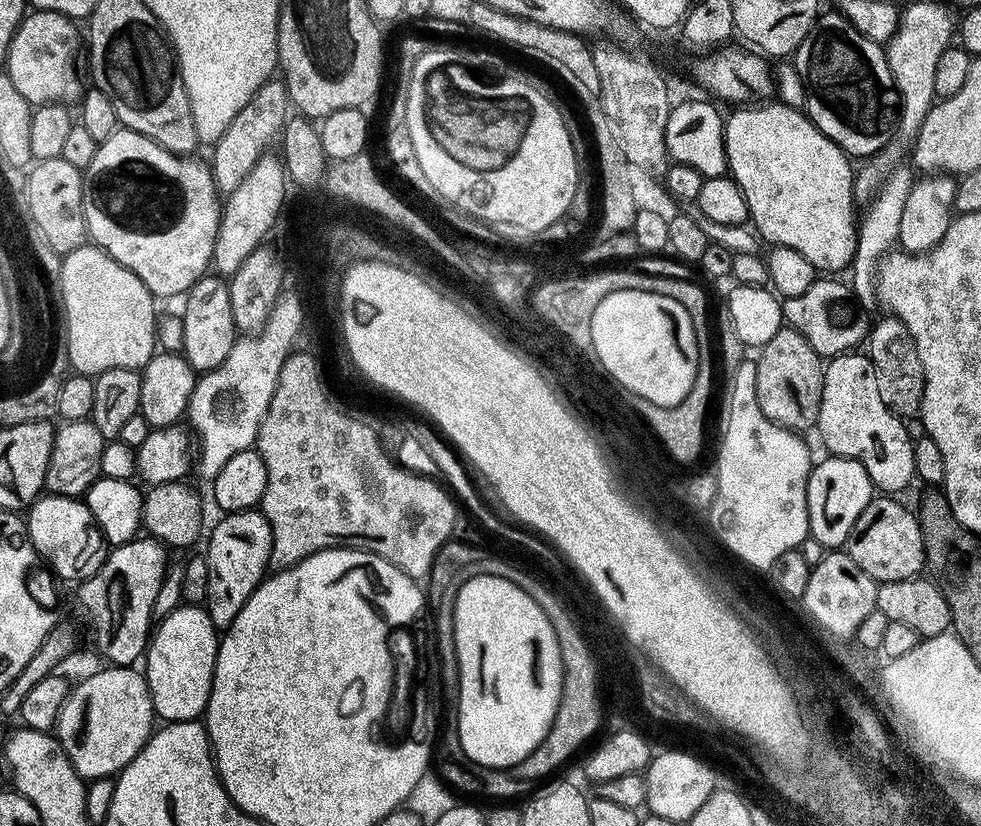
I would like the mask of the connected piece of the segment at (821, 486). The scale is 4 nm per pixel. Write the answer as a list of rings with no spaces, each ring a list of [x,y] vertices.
[[[829,455],[815,465],[808,473],[806,506],[808,507],[808,530],[810,536],[817,539],[825,550],[840,550],[847,545],[850,530],[858,522],[858,514],[874,499],[874,489],[870,474],[857,460]]]

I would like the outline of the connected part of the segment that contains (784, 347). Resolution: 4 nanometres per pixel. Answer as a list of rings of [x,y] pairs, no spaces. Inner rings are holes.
[[[782,326],[770,342],[759,349],[756,362],[756,401],[772,424],[789,428],[791,432],[804,434],[804,431],[815,429],[818,410],[822,406],[822,386],[824,385],[824,365],[822,357],[811,348],[810,342],[797,329]]]

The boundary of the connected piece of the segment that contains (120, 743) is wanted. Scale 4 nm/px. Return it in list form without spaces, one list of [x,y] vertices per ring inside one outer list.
[[[129,665],[103,667],[95,676],[75,683],[62,702],[56,737],[85,780],[117,775],[141,752],[154,731],[156,715],[147,677],[136,670]]]

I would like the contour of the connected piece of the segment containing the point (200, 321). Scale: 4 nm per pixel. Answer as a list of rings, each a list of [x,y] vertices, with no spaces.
[[[205,274],[192,283],[183,300],[184,317],[180,320],[180,340],[184,343],[182,355],[198,374],[212,371],[225,362],[238,337],[234,310],[230,310],[228,280],[219,274]]]

